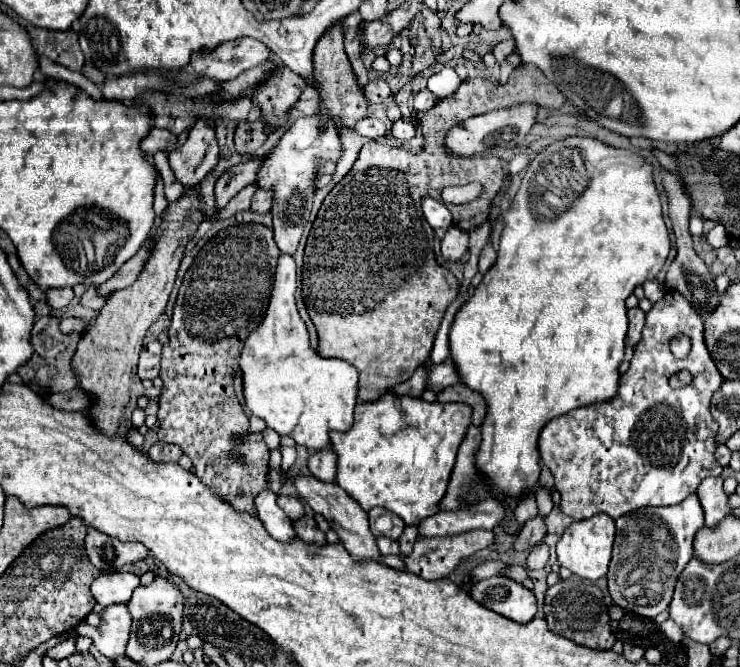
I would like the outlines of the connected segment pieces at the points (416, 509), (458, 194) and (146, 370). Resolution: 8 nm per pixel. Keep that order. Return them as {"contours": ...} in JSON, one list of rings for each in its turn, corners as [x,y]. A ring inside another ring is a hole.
{"contours":[[[[383,394],[377,402],[363,402],[355,408],[355,422],[349,432],[331,432],[331,446],[339,458],[337,484],[363,510],[375,506],[387,508],[405,524],[419,524],[423,518],[439,512],[439,500],[447,490],[447,482],[455,464],[457,448],[471,424],[471,406],[463,402],[425,402],[423,398]]],[[[471,182],[465,186],[449,186],[443,190],[443,200],[449,204],[464,204],[477,199],[483,190],[479,182]]],[[[161,342],[145,344],[139,358],[139,378],[153,380],[155,376],[159,376],[159,362],[161,362]]]]}

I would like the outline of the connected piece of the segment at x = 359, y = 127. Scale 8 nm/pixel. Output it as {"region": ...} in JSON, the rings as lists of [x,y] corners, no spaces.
{"region":[[[361,118],[357,124],[355,124],[355,130],[359,132],[359,134],[363,134],[363,136],[369,136],[369,138],[381,138],[381,136],[385,136],[385,132],[387,132],[387,126],[381,122],[381,120],[377,120],[377,118]]]}

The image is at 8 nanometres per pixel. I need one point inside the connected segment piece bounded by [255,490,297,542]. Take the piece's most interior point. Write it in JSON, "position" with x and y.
{"position":[274,519]}

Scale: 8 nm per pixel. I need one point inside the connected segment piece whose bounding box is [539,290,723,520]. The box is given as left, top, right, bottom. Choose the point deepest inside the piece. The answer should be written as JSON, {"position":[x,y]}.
{"position":[651,445]}

